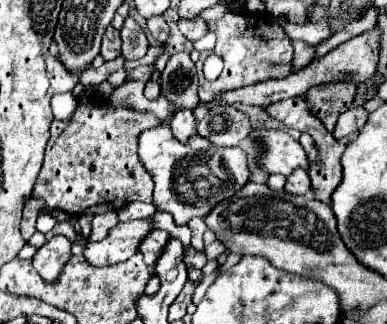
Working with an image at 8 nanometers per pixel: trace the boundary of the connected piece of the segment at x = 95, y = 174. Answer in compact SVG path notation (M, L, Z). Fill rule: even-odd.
M91 96L81 98L77 110L69 120L63 120L63 122L53 120L51 124L51 138L45 148L43 168L37 176L33 196L45 198L51 210L63 210L75 216L81 216L81 214L95 216L103 212L115 212L135 200L153 202L153 180L149 178L149 174L145 174L145 168L141 166L141 162L137 162L137 138L141 132L151 130L159 124L161 120L149 112L139 112L129 106L111 108L107 106L107 102Z

